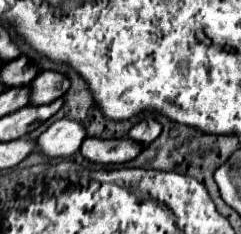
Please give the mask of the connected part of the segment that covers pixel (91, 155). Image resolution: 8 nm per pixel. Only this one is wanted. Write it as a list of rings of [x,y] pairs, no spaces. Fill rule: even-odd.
[[[84,139],[80,153],[84,159],[100,165],[108,163],[126,163],[140,153],[140,145],[132,143],[130,139]]]

